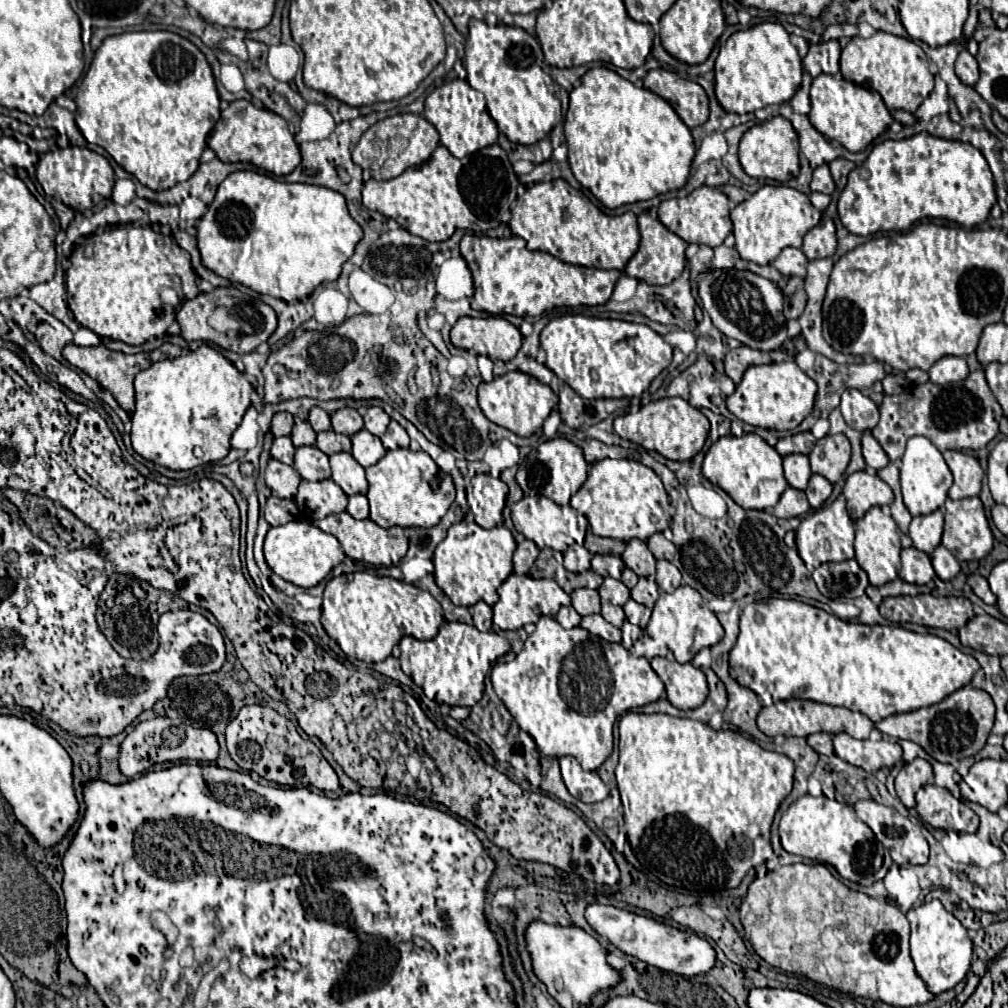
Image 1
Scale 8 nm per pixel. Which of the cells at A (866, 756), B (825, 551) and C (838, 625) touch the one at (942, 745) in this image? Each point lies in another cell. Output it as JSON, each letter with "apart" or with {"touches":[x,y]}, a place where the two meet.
{"A":{"touches":[888,737]},"B":"apart","C":{"touches":[923,706]}}

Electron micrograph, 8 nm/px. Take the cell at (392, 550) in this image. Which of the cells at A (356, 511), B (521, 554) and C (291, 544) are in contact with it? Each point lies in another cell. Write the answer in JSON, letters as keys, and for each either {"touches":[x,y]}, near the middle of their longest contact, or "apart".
{"A":{"touches":[356,518]},"B":"apart","C":{"touches":[333,535]}}

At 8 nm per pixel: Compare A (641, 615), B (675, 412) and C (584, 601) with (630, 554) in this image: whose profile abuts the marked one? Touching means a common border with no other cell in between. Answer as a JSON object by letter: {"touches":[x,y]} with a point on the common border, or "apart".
{"A":"apart","B":"apart","C":"apart"}

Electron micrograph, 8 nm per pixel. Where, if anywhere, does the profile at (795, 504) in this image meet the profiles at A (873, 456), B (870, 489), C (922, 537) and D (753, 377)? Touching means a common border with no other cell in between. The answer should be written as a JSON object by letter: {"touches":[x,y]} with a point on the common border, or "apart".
{"A":"apart","B":"apart","C":"apart","D":"apart"}

